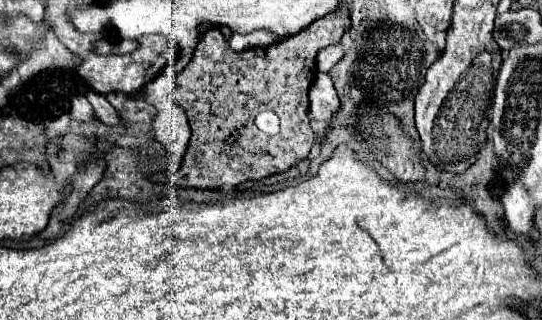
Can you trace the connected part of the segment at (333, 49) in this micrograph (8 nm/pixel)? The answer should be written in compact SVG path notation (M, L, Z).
M327 46L327 48L323 48L323 50L317 54L317 58L315 58L317 70L319 70L319 72L329 72L341 58L343 58L341 46Z

